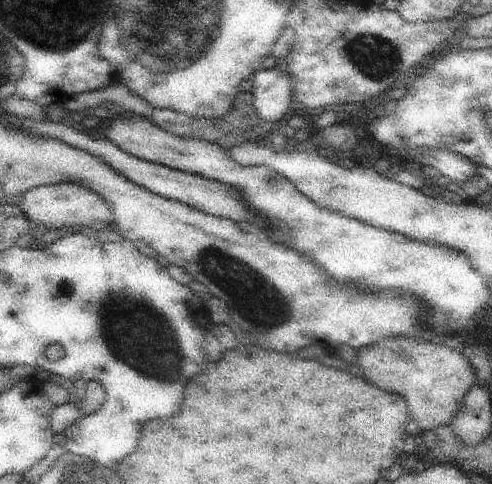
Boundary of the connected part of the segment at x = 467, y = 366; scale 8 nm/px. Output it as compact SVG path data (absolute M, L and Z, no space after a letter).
M404 337L383 338L374 346L365 346L358 351L358 362L372 384L384 388L388 392L404 397L409 408L412 422L420 426L421 433L435 428L448 426L457 417L460 407L470 389L476 384L475 368L460 350L438 342L408 340Z

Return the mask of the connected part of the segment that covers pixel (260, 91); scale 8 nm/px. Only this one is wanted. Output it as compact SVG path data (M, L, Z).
M278 64L276 68L268 68L256 71L252 76L253 97L256 112L265 120L278 122L295 106L294 83L292 77L286 70L280 70Z

